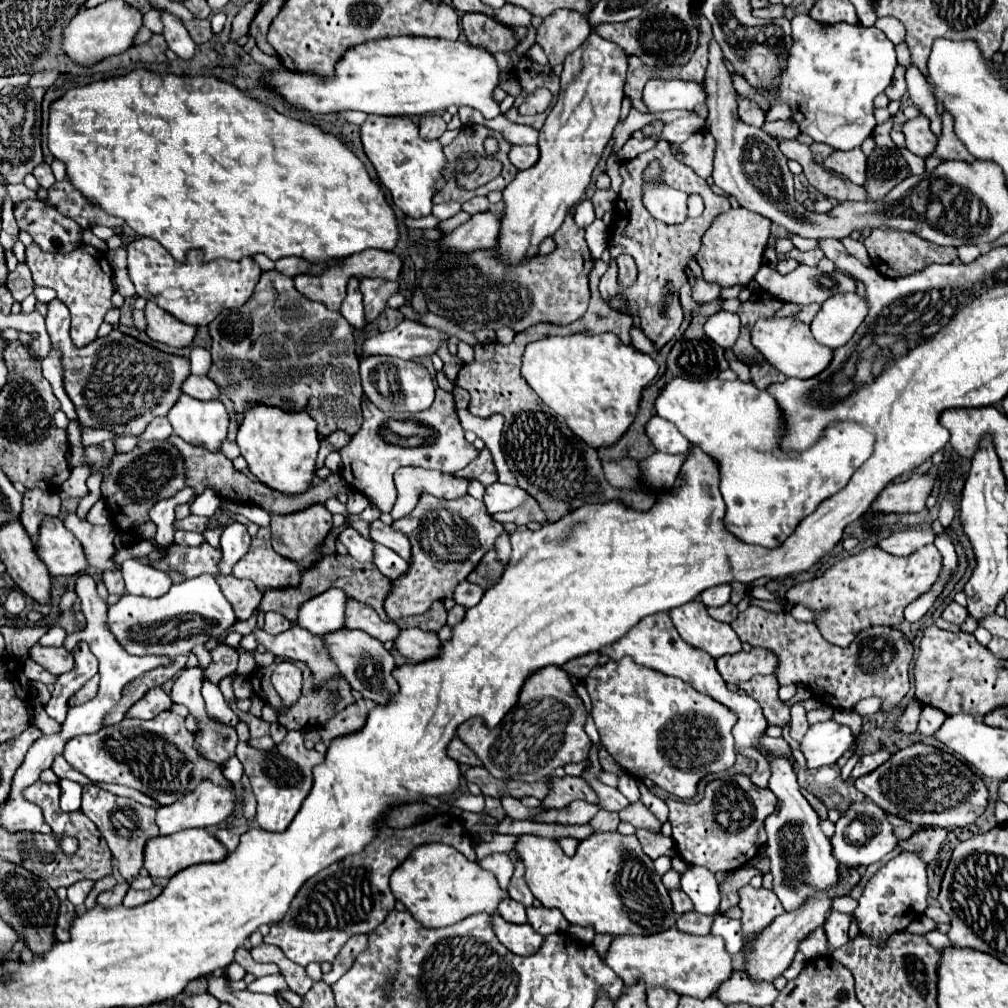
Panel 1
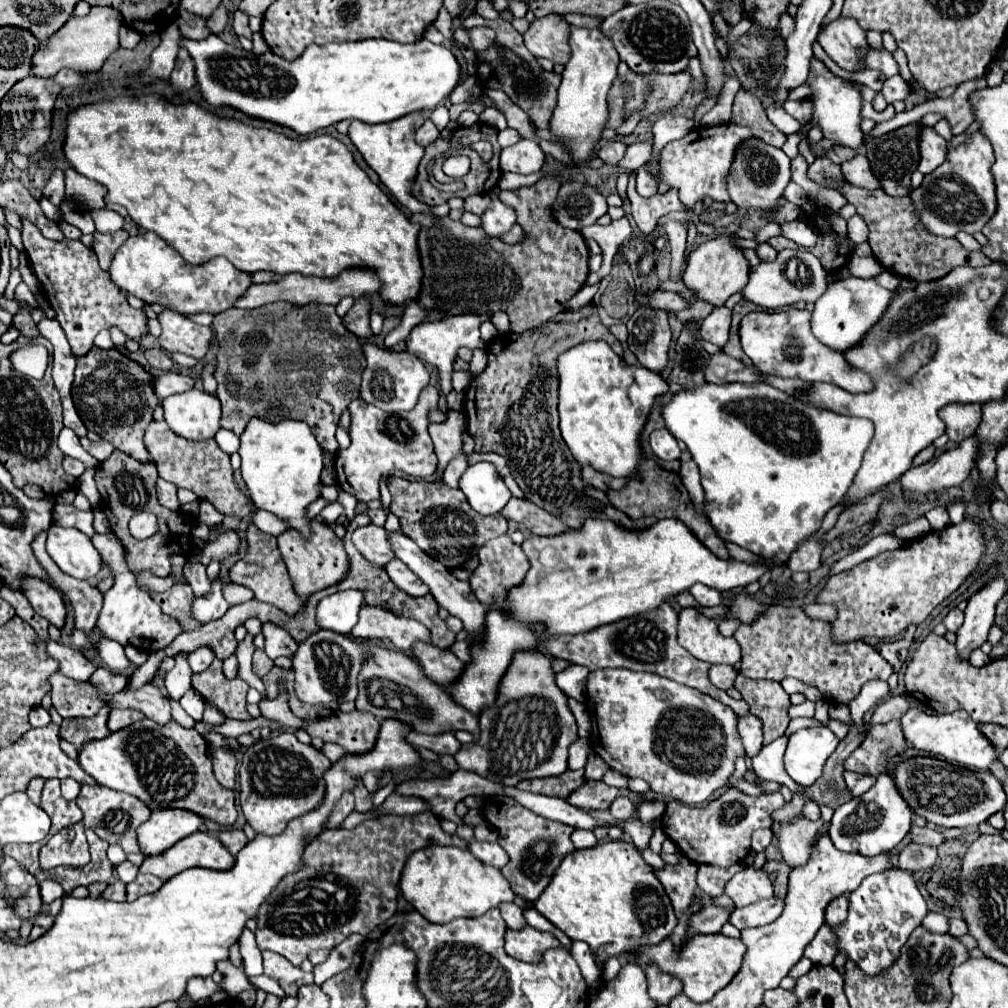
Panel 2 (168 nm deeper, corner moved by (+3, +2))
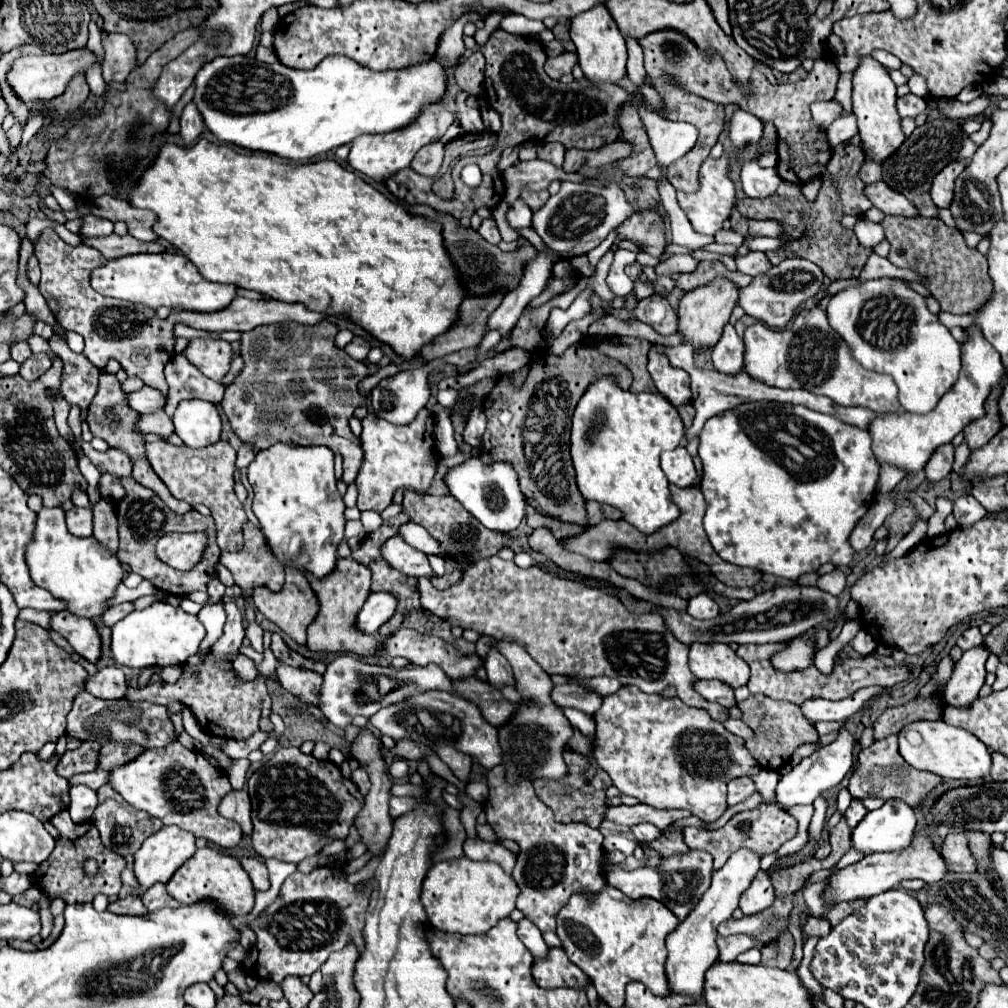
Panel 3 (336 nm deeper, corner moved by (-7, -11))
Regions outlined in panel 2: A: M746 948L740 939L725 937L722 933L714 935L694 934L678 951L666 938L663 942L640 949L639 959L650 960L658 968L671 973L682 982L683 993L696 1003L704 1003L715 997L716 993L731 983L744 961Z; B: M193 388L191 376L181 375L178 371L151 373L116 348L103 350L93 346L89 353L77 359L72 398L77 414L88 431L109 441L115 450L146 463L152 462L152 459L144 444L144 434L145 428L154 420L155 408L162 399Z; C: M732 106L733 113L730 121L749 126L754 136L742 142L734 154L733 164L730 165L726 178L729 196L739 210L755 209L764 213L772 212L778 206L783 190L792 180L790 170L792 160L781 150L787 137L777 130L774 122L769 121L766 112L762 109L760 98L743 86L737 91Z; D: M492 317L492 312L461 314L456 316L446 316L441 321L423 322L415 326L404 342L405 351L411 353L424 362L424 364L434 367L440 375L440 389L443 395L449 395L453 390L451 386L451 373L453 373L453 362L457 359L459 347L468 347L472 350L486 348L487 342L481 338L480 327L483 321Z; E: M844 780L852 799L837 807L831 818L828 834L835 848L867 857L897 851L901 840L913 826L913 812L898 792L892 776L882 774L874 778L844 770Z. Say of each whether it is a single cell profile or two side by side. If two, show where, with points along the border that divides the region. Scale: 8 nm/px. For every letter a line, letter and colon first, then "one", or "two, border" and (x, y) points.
A: one
B: two, border (152, 373), (151, 386), (155, 395), (161, 400)
C: two, border (753, 136), (759, 137), (765, 142), (780, 148)
D: one
E: two, border (875, 778), (874, 783), (864, 792), (852, 797)

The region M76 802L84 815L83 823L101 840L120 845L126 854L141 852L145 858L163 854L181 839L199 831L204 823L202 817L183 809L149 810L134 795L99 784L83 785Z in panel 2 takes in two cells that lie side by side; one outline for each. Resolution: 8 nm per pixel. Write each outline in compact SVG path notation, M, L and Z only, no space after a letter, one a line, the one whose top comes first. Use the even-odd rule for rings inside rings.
M94 784L83 785L76 802L84 815L83 823L101 840L107 841L109 844L120 845L126 854L140 853L136 836L137 828L145 823L152 813L152 810L149 810L143 801L129 793L114 791L109 787Z
M183 809L152 810L145 823L137 828L136 836L143 857L158 856L188 835L199 831L202 817Z

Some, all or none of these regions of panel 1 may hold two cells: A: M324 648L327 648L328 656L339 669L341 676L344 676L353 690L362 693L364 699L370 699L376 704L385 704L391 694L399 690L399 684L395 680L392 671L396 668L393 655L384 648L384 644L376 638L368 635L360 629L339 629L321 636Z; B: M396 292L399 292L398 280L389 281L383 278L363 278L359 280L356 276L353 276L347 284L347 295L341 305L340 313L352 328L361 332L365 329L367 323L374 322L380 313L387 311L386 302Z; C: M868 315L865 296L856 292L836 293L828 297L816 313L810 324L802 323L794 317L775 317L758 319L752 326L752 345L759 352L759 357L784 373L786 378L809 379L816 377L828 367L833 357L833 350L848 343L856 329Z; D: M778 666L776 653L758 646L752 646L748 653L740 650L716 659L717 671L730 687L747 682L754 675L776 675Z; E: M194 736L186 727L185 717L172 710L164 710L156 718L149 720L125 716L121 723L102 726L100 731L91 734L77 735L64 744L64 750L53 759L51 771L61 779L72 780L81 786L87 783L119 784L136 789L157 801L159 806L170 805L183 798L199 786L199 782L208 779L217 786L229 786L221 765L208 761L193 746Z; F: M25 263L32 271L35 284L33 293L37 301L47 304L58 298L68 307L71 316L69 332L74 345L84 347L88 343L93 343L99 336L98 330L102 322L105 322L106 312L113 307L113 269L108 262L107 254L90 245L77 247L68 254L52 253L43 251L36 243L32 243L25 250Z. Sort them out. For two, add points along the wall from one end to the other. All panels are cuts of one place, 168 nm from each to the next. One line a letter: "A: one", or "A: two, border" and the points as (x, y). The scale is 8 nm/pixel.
A: one
B: two, border (359, 280), (358, 287), (361, 292), (363, 311), (367, 322)
C: two, border (809, 324), (811, 334), (821, 344), (828, 346), (832, 350)
D: one
E: two, border (61, 753), (67, 762), (92, 782)
F: two, border (35, 286), (48, 286), (55, 292), (57, 297)

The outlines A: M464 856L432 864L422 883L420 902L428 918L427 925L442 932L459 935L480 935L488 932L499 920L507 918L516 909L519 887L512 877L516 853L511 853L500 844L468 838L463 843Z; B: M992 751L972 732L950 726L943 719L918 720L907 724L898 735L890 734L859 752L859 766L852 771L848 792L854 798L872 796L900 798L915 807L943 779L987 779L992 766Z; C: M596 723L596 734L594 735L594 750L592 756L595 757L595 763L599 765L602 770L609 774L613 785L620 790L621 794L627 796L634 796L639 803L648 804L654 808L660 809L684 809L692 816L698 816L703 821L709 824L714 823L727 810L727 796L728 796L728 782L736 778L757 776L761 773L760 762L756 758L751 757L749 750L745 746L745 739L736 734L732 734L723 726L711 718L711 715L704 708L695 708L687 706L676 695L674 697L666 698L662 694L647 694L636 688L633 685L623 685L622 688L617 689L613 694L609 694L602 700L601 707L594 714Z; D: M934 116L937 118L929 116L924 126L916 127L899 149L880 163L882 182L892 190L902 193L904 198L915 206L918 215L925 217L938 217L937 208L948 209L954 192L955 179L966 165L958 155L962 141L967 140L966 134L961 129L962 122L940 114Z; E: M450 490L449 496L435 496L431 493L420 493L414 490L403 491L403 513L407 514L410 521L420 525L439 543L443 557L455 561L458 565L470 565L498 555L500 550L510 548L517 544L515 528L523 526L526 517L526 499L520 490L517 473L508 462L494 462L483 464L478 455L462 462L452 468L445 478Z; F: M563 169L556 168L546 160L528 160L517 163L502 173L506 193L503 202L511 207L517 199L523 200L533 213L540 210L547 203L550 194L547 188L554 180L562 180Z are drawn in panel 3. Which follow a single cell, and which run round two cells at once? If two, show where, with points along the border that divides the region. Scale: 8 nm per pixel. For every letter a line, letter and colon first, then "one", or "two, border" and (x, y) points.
A: two, border (464, 854), (471, 859), (492, 861), (507, 874), (511, 875)
B: two, border (898, 735), (897, 745), (900, 755), (915, 767), (931, 771), (942, 779)
C: one
D: two, border (960, 160), (954, 159), (948, 162), (934, 176), (929, 194), (936, 208)
E: two, border (449, 495), (452, 495), (487, 528), (514, 534)
F: two, border (546, 190), (525, 190), (519, 196), (520, 198)

